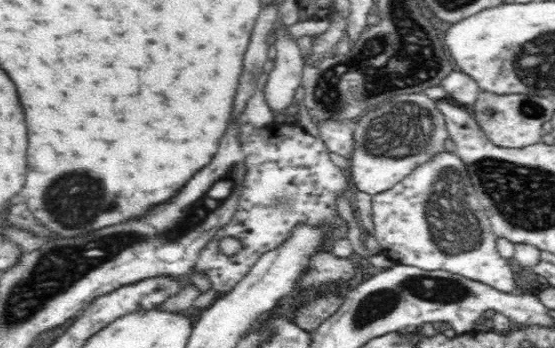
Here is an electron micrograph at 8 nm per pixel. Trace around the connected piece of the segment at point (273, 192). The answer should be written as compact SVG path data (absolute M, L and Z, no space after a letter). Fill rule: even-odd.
M272 123L264 128L242 125L245 151L245 179L237 211L227 225L206 245L198 257L194 271L202 271L217 292L228 291L250 272L251 266L270 249L288 237L292 226L300 222L323 222L338 218L333 239L346 237L348 223L338 214L336 195L347 193L347 172L331 160L330 151L320 137L305 132L299 124ZM235 237L242 243L238 253L227 257L219 250L219 240Z

